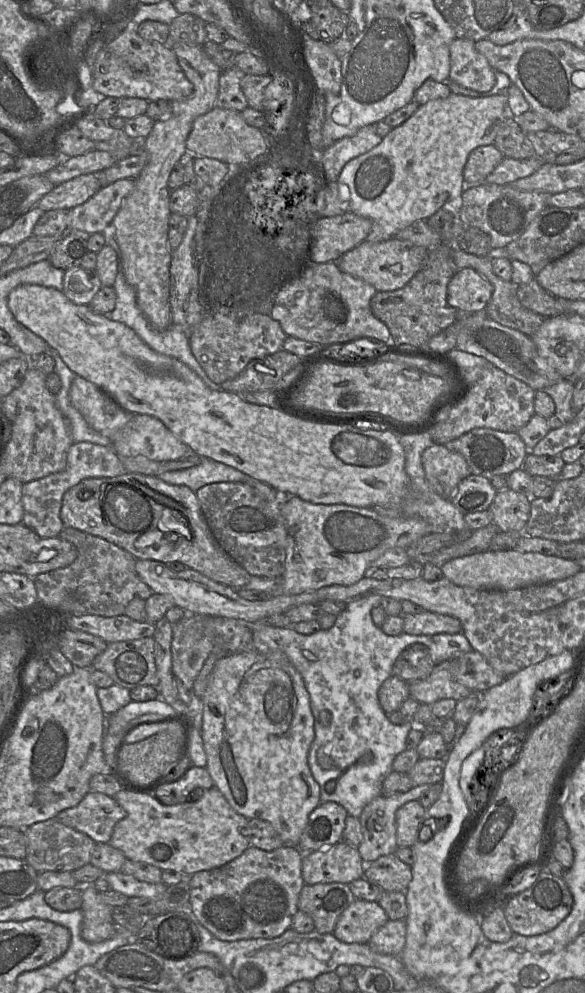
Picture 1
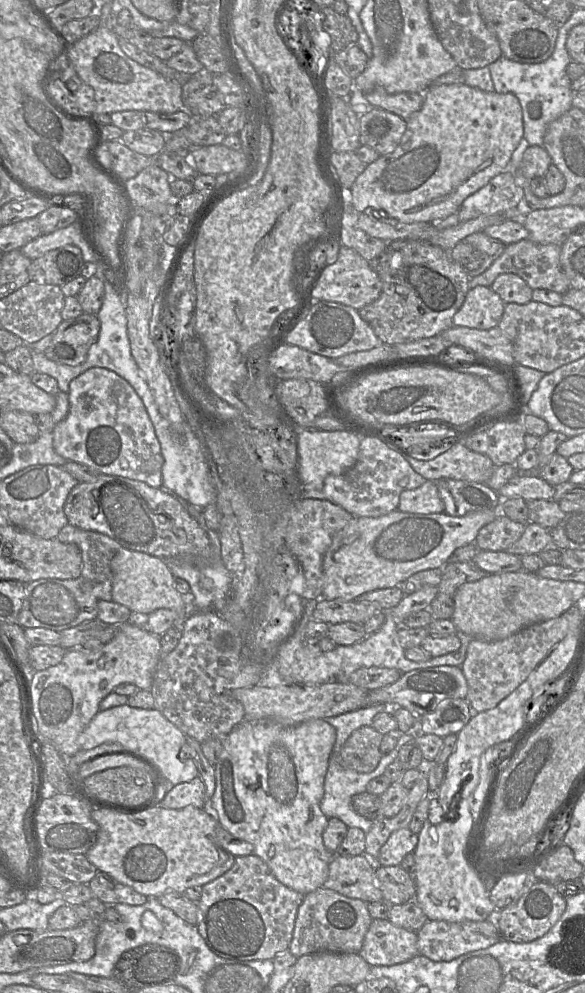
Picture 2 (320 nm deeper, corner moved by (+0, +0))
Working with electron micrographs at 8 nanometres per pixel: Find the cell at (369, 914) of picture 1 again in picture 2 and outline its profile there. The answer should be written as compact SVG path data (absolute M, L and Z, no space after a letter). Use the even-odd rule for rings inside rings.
M373 919L358 954L370 966L392 966L419 955L417 942L417 932L398 927L389 919Z

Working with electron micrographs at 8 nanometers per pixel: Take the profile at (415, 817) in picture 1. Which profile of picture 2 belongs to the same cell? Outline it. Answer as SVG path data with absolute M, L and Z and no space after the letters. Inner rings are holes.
M408 827L398 829L391 833L381 847L375 863L377 866L398 866L408 853L415 850L417 844L417 834Z

